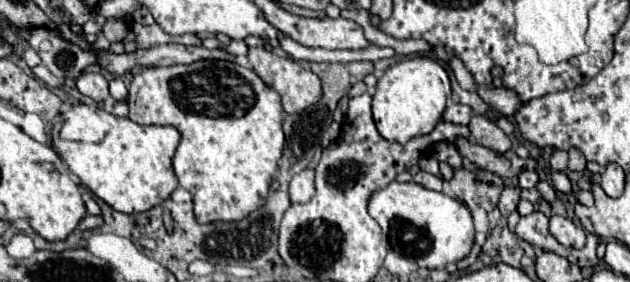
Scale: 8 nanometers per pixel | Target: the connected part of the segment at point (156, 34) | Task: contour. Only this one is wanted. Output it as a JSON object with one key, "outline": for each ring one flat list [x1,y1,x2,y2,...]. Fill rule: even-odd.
{"outline":[[137,22,131,24,131,30,137,34,137,48,151,48,157,44,193,44,201,46,201,40,195,34,183,34,183,36,167,36,157,24,153,26,141,26]]}

